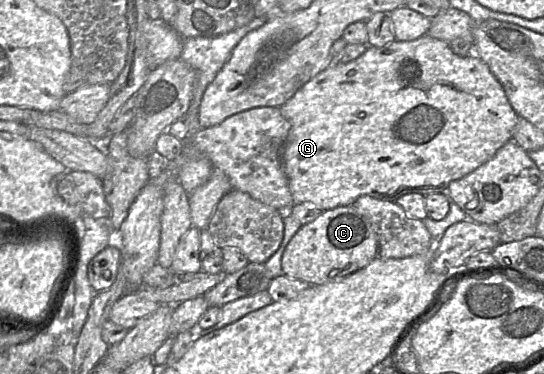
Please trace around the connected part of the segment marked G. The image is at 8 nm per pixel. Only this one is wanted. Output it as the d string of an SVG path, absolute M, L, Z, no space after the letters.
M423 35L412 41L393 40L383 47L367 46L366 51L348 63L333 62L299 88L295 94L279 107L283 117L290 123L290 130L283 147L282 161L289 188L295 203L311 202L322 211L339 206L353 205L362 195L396 201L409 193L445 192L449 183L473 172L490 160L495 153L512 139L513 129L519 116L509 103L505 91L489 67L474 53L458 56L448 42Z

